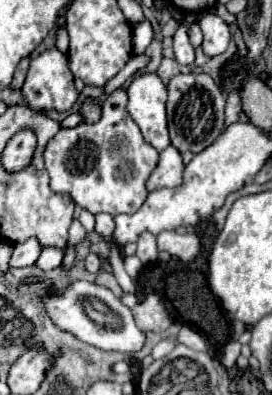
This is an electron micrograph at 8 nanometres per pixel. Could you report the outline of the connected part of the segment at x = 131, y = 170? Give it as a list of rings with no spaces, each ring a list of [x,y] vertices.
[[[117,88],[101,110],[97,124],[79,124],[75,128],[61,128],[45,148],[45,168],[51,176],[51,190],[67,194],[75,204],[91,214],[107,212],[111,216],[135,212],[147,196],[145,182],[157,164],[159,152],[143,140],[139,126],[125,110],[127,96]]]

